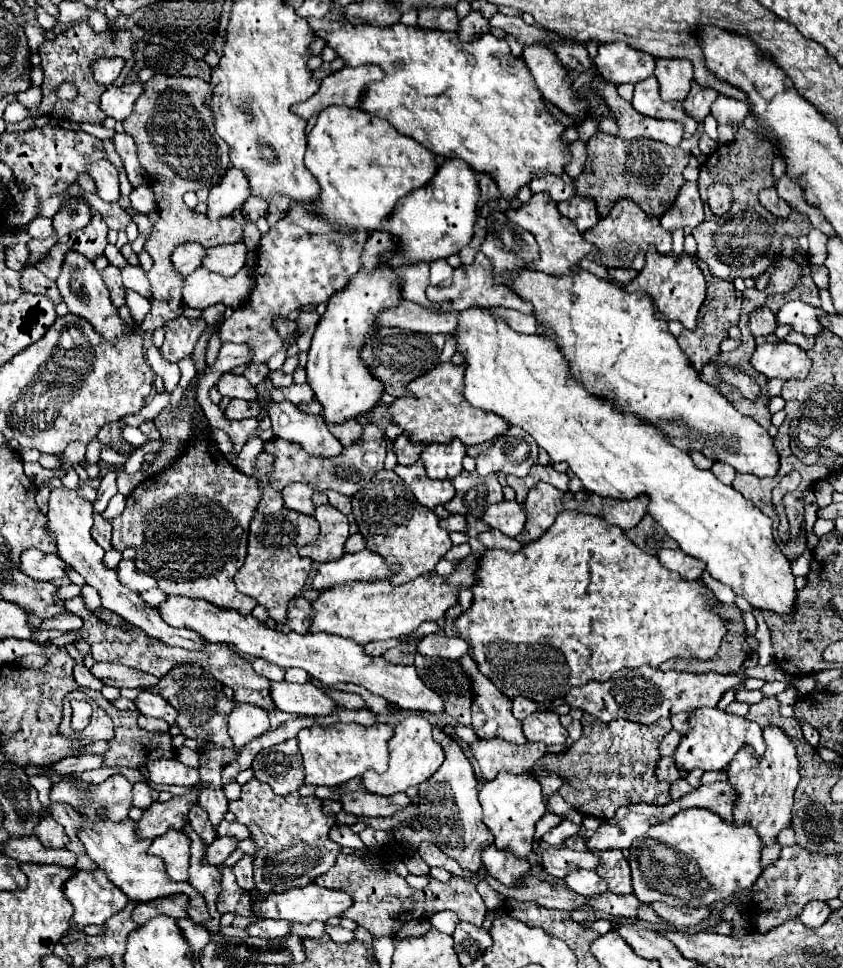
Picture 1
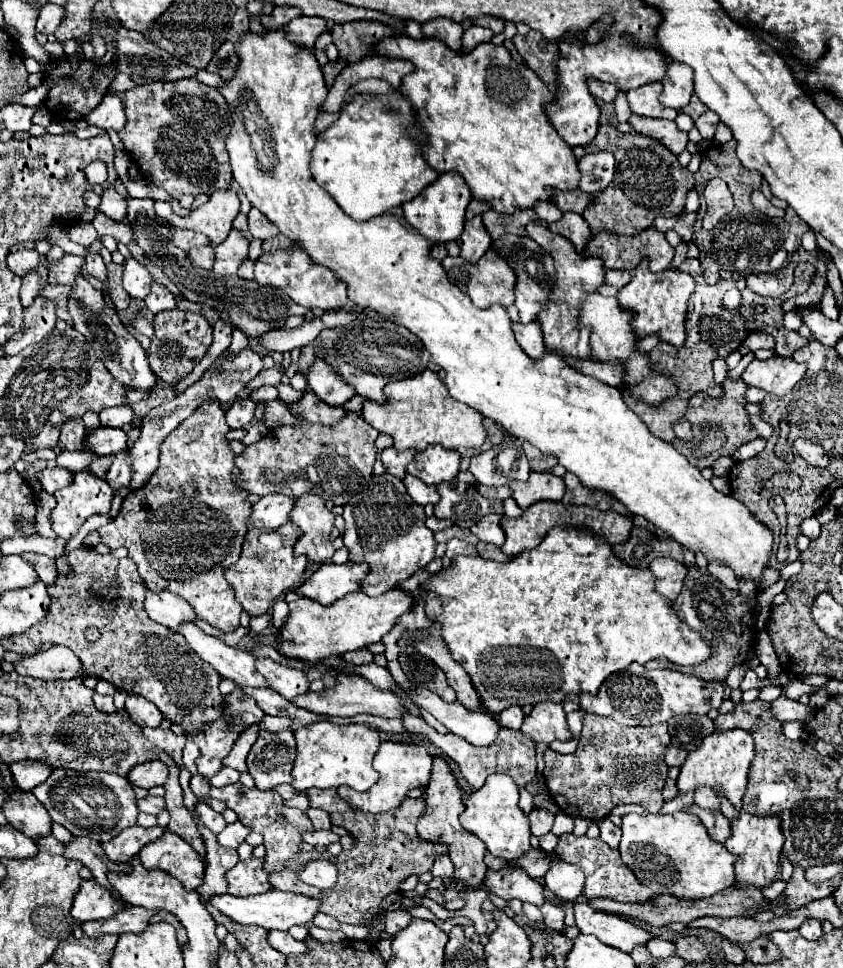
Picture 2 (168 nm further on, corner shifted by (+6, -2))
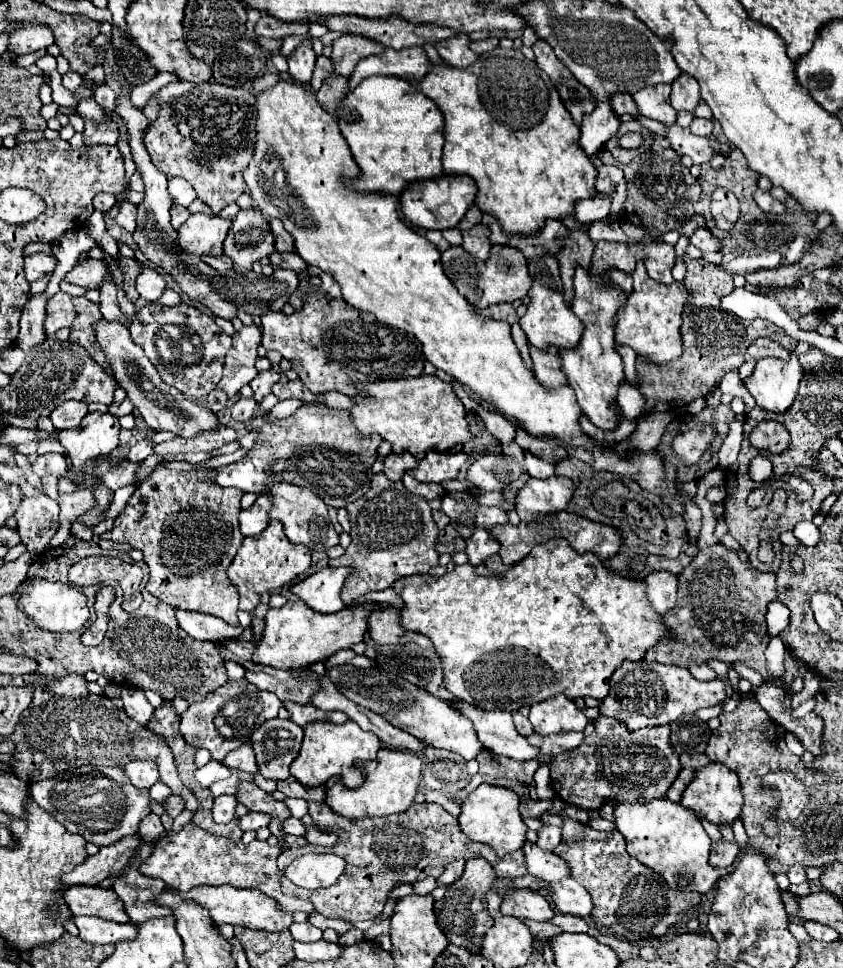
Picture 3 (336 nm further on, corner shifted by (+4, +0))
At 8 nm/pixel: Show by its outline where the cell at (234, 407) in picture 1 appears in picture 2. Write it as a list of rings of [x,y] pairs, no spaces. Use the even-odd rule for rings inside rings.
[[[247,397],[235,399],[229,409],[227,409],[227,423],[231,429],[243,429],[255,421],[255,403],[249,401]]]

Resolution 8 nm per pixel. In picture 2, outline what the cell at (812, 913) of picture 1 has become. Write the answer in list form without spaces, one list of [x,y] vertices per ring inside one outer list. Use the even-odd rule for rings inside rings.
[[[807,919],[801,927],[799,927],[799,933],[807,939],[807,941],[817,941],[823,931],[821,931],[821,923],[817,919]]]

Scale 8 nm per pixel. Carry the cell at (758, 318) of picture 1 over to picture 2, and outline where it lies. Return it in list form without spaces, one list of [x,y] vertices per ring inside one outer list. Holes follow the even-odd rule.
[[[753,331],[745,343],[741,345],[741,355],[747,355],[747,353],[755,353],[757,349],[773,349],[775,347],[775,339],[769,335],[769,333],[763,333],[763,331]]]

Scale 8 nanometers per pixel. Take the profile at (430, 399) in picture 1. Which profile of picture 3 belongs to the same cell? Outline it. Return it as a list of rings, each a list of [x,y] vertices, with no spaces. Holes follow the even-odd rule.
[[[437,375],[373,381],[371,385],[359,385],[359,389],[365,391],[365,397],[353,397],[355,405],[349,409],[357,431],[361,435],[379,433],[393,445],[395,453],[409,451],[421,459],[429,449],[447,451],[457,443],[473,439],[463,403],[453,393],[451,385]]]

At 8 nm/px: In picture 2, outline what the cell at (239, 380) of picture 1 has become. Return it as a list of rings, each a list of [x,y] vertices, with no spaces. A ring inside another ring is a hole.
[[[279,399],[267,403],[265,419],[267,419],[267,427],[269,427],[269,429],[281,427],[281,425],[289,425],[289,423],[301,423],[301,421],[303,421],[299,415],[293,415],[293,413],[289,411],[289,407],[287,407],[283,401],[279,401]]]

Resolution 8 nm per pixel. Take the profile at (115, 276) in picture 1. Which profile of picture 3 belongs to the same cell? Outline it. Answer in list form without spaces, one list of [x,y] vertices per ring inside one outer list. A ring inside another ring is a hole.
[[[119,257],[119,269],[123,273],[123,291],[127,295],[129,301],[137,301],[139,295],[135,291],[135,277],[139,275],[141,263],[137,259],[127,259],[127,257]]]

